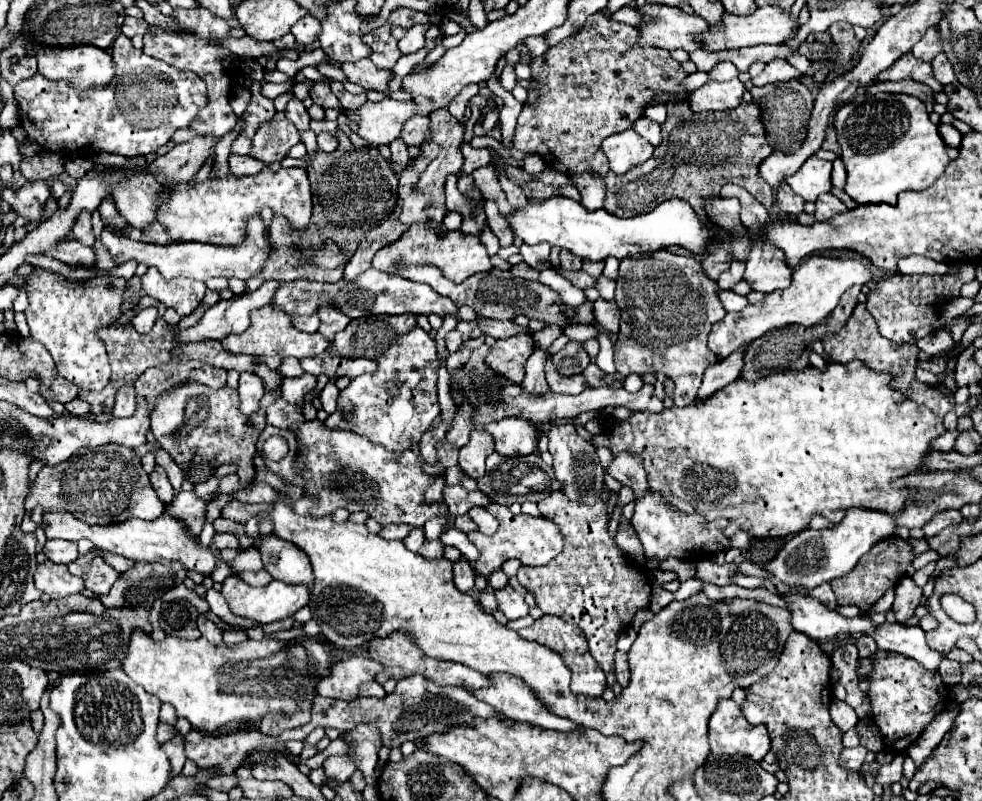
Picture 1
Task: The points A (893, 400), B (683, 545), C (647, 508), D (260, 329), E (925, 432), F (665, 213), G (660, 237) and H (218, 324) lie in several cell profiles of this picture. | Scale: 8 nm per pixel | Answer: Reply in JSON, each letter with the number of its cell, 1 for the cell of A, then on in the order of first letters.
{"A":1,"B":2,"C":2,"D":3,"E":1,"F":4,"G":4,"H":5}

